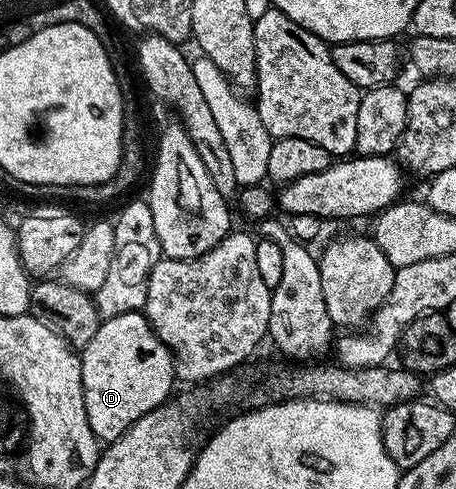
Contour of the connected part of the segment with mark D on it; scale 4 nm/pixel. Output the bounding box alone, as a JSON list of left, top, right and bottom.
[80,311,173,441]

